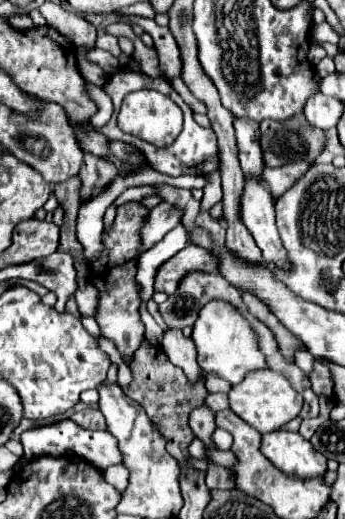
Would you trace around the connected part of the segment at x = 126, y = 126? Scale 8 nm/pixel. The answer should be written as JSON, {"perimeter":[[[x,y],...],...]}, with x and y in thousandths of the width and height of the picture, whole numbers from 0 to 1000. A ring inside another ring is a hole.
{"perimeter":[[[414,171],[380,177],[357,191],[351,214],[339,222],[339,241],[374,260],[420,268],[455,283],[484,283],[519,264],[528,252],[530,218],[490,187],[443,171]]]}

